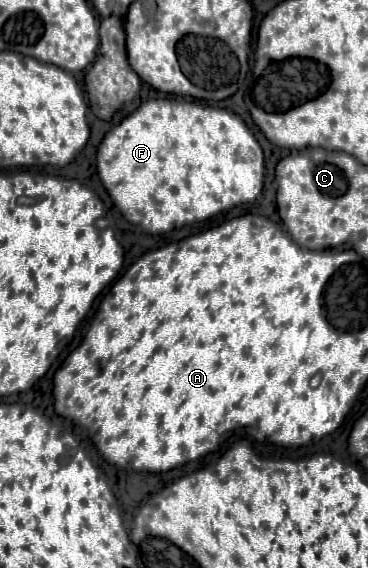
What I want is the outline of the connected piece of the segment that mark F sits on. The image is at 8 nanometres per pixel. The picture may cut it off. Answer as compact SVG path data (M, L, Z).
M160 98L160 100L146 100L142 102L142 106L130 114L128 118L122 120L122 124L114 126L102 140L100 148L98 148L98 156L96 156L96 162L98 162L98 176L104 184L104 188L108 190L110 198L114 200L114 204L118 206L118 210L124 214L124 218L136 226L142 226L148 234L164 234L164 232L170 232L174 228L182 228L182 226L188 226L188 224L198 224L198 222L204 222L228 208L234 208L238 204L248 204L248 202L254 202L262 188L264 188L264 152L258 144L258 140L254 138L254 134L250 132L250 128L244 124L244 120L230 112L230 110L222 110L222 108L212 108L212 106L200 106L200 104L194 104L194 102L182 102L182 100L168 100L168 98Z

